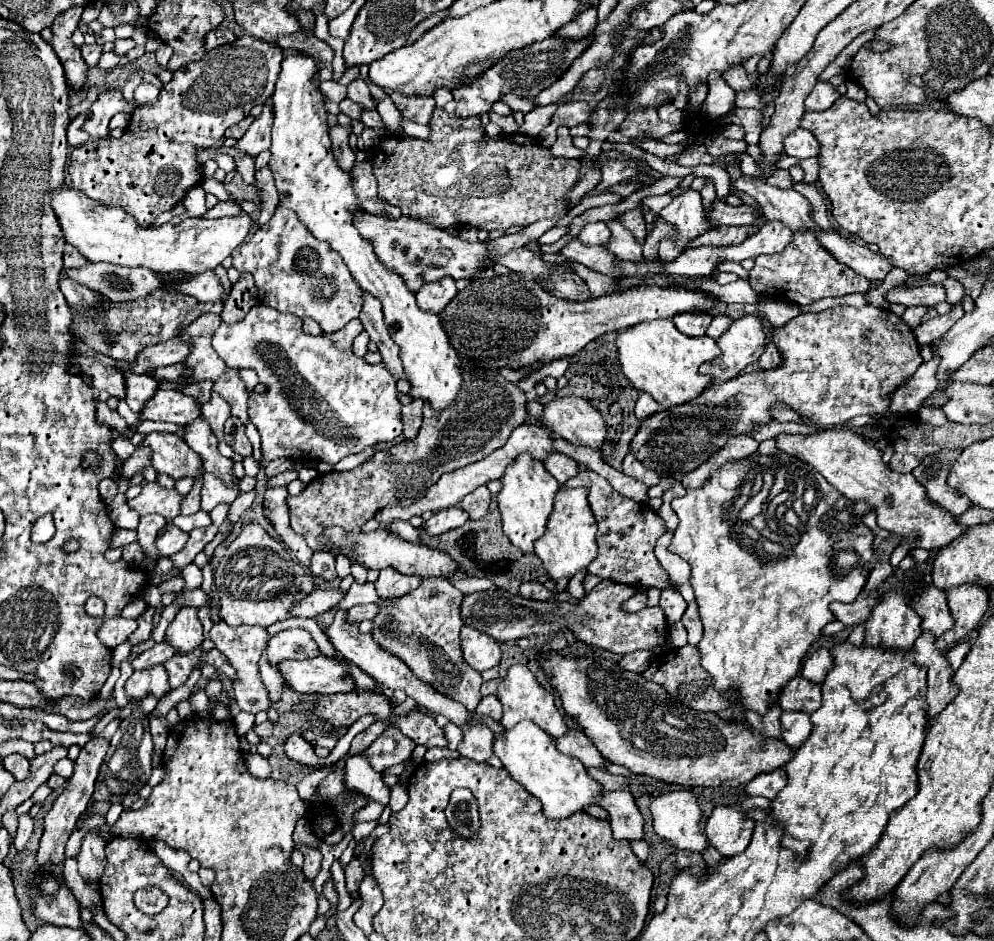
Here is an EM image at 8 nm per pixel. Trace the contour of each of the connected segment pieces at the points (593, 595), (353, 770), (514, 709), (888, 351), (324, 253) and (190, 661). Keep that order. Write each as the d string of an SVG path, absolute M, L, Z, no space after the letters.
M602 580L578 602L556 602L556 600L540 602L540 600L528 600L520 594L510 594L508 590L490 588L484 592L474 592L474 594L464 596L462 618L464 618L464 624L482 630L484 634L492 636L496 642L514 642L518 638L528 638L528 636L552 636L552 634L564 634L566 630L570 630L576 640L588 644L588 646L594 646L594 648L610 650L614 654L626 654L626 652L634 652L634 650L652 650L656 646L666 650L668 622L666 622L664 610L660 606L652 606L652 608L644 608L640 612L626 612L622 608L622 604L634 594L636 594L636 588L618 584L618 582L610 582L610 580Z
M356 754L346 760L344 782L346 786L370 796L370 800L376 800L384 806L388 806L390 802L390 788L382 782L382 776L372 770L366 758L362 758L362 754Z
M516 664L508 670L506 678L500 682L498 686L498 698L504 706L504 716L502 716L502 726L504 728L514 728L518 722L522 720L532 720L536 722L544 732L552 734L554 738L560 738L560 736L566 736L568 732L568 726L566 726L566 720L564 716L560 714L560 710L556 710L556 704L554 704L554 696L542 688L536 680L536 676L524 666L524 664Z
M866 304L862 308L836 306L818 314L800 314L788 324L776 328L772 334L772 342L782 354L780 366L740 374L726 382L714 382L692 402L672 406L670 410L662 410L648 416L636 432L630 444L630 452L646 468L658 472L660 476L680 472L688 474L702 466L712 454L722 450L730 438L740 434L752 436L758 428L768 424L772 420L770 410L778 402L792 408L800 418L806 418L820 428L840 426L860 414L886 414L890 412L890 402L896 388L904 380L908 380L924 362L918 352L920 346L912 328L900 316L892 314L890 310L876 308L872 304Z
M278 206L274 216L268 224L260 226L252 238L248 238L244 244L240 244L234 252L234 268L240 272L250 272L256 280L256 286L260 290L260 302L264 306L276 308L278 312L288 312L298 318L314 318L324 332L338 332L342 330L352 318L358 318L362 310L362 290L354 282L350 270L346 270L346 264L342 262L342 256L334 250L330 250L328 242L318 240L306 226L302 226L302 220L288 210Z
M202 646L190 654L174 654L174 658L170 658L164 666L168 670L170 676L170 686L178 688L184 686L188 682L188 676L192 674L192 670L204 666L204 664L212 664L218 672L226 674L230 678L230 674L234 674L234 670L230 670L230 666L226 666L226 656L222 652L218 652L216 648L210 652L204 652Z

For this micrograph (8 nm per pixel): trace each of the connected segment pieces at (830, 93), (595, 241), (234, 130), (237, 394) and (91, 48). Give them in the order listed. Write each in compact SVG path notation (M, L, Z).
M818 80L818 84L812 88L812 94L806 98L806 110L810 110L810 112L828 110L838 98L840 98L840 94L836 88L832 88L830 82Z
M586 222L578 234L578 240L582 240L588 246L606 246L610 238L612 232L608 222Z
M246 116L243 120L241 120L238 124L230 127L228 130L226 130L224 136L226 138L232 137L235 139L240 139L245 132L250 128L250 124L254 122L256 118L254 116Z
M228 368L226 374L220 378L220 382L214 382L214 392L218 392L230 404L234 418L248 424L250 418L246 412L246 404L248 404L250 392L246 390L246 384L240 380L238 370Z
M84 44L80 50L82 50L82 58L86 60L88 66L96 66L98 64L98 58L102 54L102 48L98 44Z

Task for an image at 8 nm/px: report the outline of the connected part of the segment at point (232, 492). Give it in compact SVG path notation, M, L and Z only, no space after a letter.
M212 474L203 475L204 478L204 486L202 486L202 508L204 510L212 510L214 506L218 506L218 504L232 504L234 502L234 498L238 496L238 488L236 486L232 486L232 488L228 488L228 486L224 486L224 482L220 480L220 478L216 478L216 476L212 476Z

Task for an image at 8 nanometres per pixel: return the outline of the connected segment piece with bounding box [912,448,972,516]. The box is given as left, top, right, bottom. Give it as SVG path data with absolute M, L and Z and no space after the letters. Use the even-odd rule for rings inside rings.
M960 448L958 450L940 450L938 454L926 456L918 464L918 468L914 468L914 472L912 472L914 478L918 482L922 482L922 486L926 486L926 492L930 494L930 498L934 498L934 502L938 502L940 506L946 506L946 510L950 510L956 516L960 516L972 508L972 502L966 496L956 494L946 484L948 470L954 466L954 462L958 460L960 454L962 454Z

